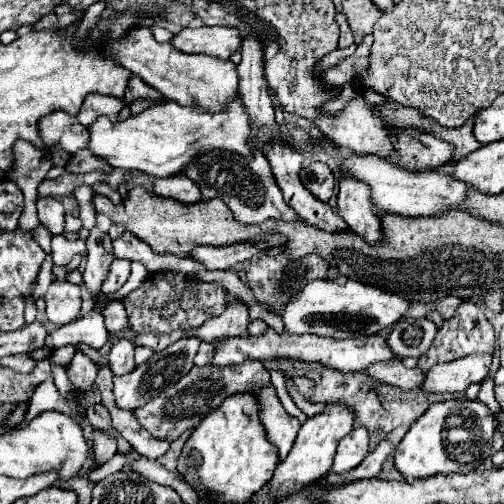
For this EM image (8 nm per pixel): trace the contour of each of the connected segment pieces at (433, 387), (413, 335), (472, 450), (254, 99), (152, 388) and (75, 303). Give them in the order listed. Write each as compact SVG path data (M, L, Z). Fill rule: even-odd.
M473 354L467 358L459 358L445 364L435 364L423 380L421 390L427 394L453 394L465 392L465 388L473 382L481 382L491 368L491 356Z
M409 318L397 324L397 328L389 334L387 344L391 344L391 352L395 352L401 360L407 356L419 358L431 346L435 332L435 322L427 318Z
M459 400L435 402L407 430L407 434L395 448L395 466L405 478L429 478L429 476L437 476L437 474L443 474L443 476L469 474L469 472L475 472L487 456L491 456L495 418L493 418L489 406L483 404L481 400L475 400L475 444L473 444L473 440L447 440L447 436L445 436L445 448L443 448L443 428L449 432L449 428L451 428L449 420L453 416L457 416L455 408L459 408L459 412L461 412L463 404Z
M253 38L243 40L243 58L237 66L239 72L239 96L243 96L243 106L247 108L247 114L251 116L251 124L275 124L275 108L271 102L271 96L267 92L267 84L263 80L263 52L261 52L261 44Z
M181 338L175 344L171 344L169 348L165 348L163 352L157 352L149 358L149 362L137 366L133 372L123 374L123 376L113 376L113 384L115 384L115 402L119 408L125 410L135 410L143 404L147 404L151 398L155 398L155 392L161 392L163 388L175 384L175 380L183 378L191 368L193 368L193 358L197 354L201 340L199 338Z
M55 282L45 294L47 302L47 318L55 326L65 326L73 322L81 310L81 288L77 284Z

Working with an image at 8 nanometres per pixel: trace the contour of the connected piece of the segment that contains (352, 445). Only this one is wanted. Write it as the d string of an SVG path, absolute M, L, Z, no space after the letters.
M355 426L345 438L341 438L333 462L333 472L349 472L359 466L361 460L369 454L369 432L365 426Z

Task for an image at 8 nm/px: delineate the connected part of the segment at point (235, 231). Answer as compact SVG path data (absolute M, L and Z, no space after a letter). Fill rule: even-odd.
M135 186L133 190L129 190L129 194L119 206L111 204L111 200L101 194L93 198L93 206L97 212L107 214L115 224L123 224L129 232L147 242L153 252L159 254L171 252L176 256L188 257L189 252L199 244L229 246L235 242L253 240L253 236L261 234L259 226L249 226L235 220L233 212L219 198L199 200L199 204L179 204L177 200L167 200L163 196L143 190L141 186Z

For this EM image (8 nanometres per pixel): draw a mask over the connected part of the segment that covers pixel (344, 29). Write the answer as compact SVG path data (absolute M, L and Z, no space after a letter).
M337 12L337 14L335 14L335 22L339 24L339 30L341 30L341 36L339 36L339 46L341 46L341 48L351 46L351 44L353 44L353 32L351 32L351 28L349 28L347 20L341 16L341 12Z

